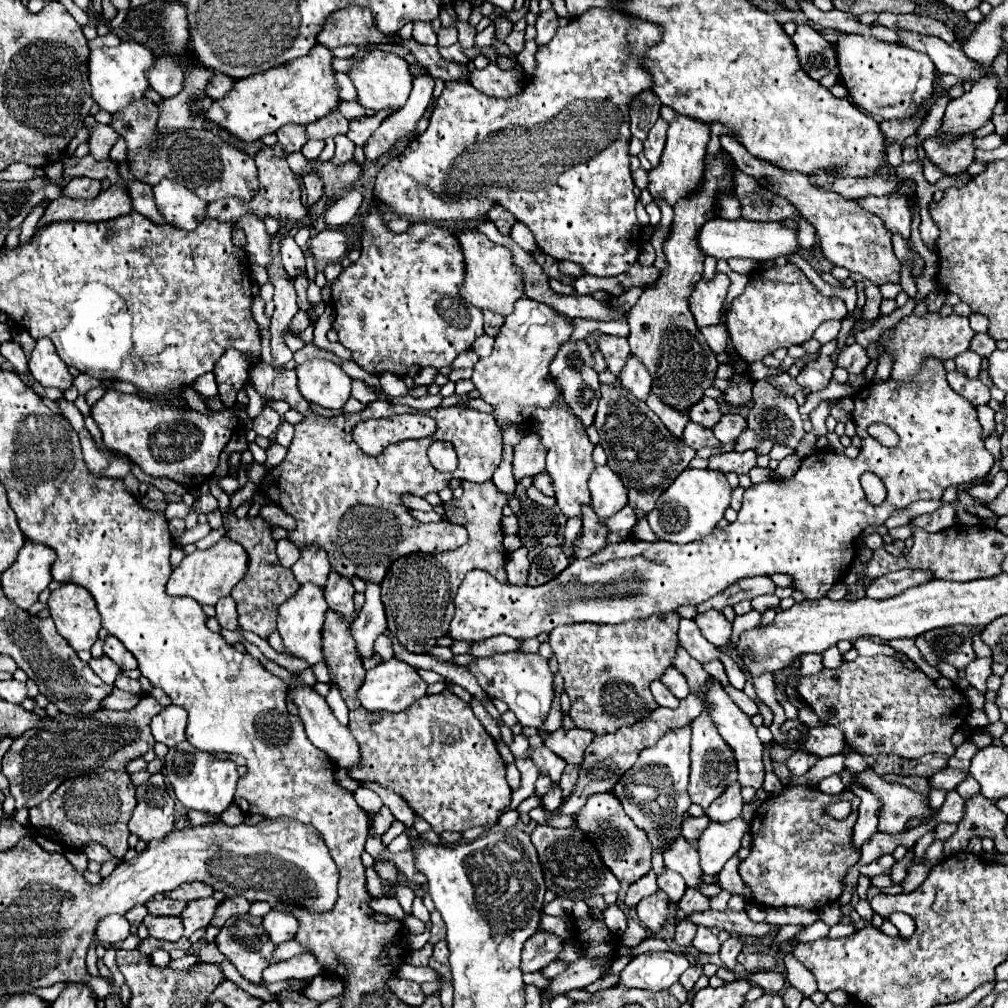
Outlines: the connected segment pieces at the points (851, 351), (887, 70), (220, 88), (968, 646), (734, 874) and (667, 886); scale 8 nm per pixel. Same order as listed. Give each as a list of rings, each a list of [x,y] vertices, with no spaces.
[[[852,344],[852,346],[846,346],[840,354],[838,354],[838,362],[836,366],[842,366],[846,368],[850,374],[862,374],[864,368],[868,366],[870,358],[866,354],[866,348],[860,346],[860,344]]]
[[[840,34],[836,54],[842,84],[848,88],[858,108],[878,120],[914,118],[920,112],[920,106],[934,92],[934,62],[926,54],[908,46],[880,42],[870,36]]]
[[[216,74],[216,76],[212,78],[212,82],[208,82],[208,86],[206,86],[206,94],[210,94],[212,100],[222,98],[222,96],[232,88],[232,84],[234,84],[234,80],[226,78],[224,74]]]
[[[948,626],[944,630],[928,630],[916,638],[916,646],[930,666],[948,662],[956,668],[966,668],[974,658],[972,638],[978,636],[984,626]]]
[[[736,854],[736,856],[732,856],[732,858],[726,862],[726,866],[722,868],[722,872],[718,874],[718,884],[720,884],[722,890],[726,890],[726,892],[730,892],[730,894],[740,894],[740,896],[748,902],[750,890],[744,886],[742,878],[740,878],[740,874],[738,874],[738,864],[740,864],[740,858],[738,858],[738,854]]]
[[[664,868],[664,872],[658,876],[658,886],[660,886],[660,890],[664,890],[668,894],[668,898],[672,902],[678,902],[686,890],[686,884],[680,878],[680,874],[676,874],[668,868]]]

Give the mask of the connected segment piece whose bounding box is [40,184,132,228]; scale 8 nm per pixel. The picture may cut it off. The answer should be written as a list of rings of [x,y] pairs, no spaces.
[[[115,184],[91,200],[75,200],[62,196],[50,202],[46,208],[40,228],[58,220],[88,220],[104,222],[132,212],[132,200],[123,184]]]

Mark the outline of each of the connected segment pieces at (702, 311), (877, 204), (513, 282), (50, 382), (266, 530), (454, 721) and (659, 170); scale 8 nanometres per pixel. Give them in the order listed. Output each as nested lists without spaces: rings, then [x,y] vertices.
[[[716,272],[712,280],[702,278],[700,282],[696,282],[688,298],[688,304],[698,326],[710,326],[720,322],[720,310],[728,288],[730,288],[730,278],[720,272]]]
[[[886,194],[886,196],[868,196],[860,200],[860,206],[866,210],[874,212],[888,228],[888,232],[898,234],[908,240],[910,238],[910,208],[908,208],[908,198],[898,196],[898,194]]]
[[[472,226],[458,228],[454,234],[458,236],[458,242],[460,242],[462,254],[464,254],[464,262],[466,262],[464,286],[460,286],[462,298],[466,298],[472,306],[476,306],[480,310],[488,308],[502,316],[512,314],[514,302],[520,296],[524,296],[524,288],[522,288],[522,274],[518,268],[514,268],[510,252],[504,246],[498,246],[492,240],[488,240],[482,232],[474,230]]]
[[[40,338],[36,342],[28,368],[30,368],[32,376],[46,388],[52,386],[52,388],[66,390],[72,386],[72,374],[70,374],[68,366],[56,354],[56,348],[52,346],[52,342],[48,338]]]
[[[212,476],[208,482],[212,488],[212,496],[218,500],[218,510],[224,516],[224,524],[228,528],[230,540],[242,544],[250,556],[248,574],[234,586],[234,590],[230,594],[238,608],[240,628],[250,630],[250,632],[258,634],[260,638],[268,638],[272,634],[272,630],[276,628],[276,616],[278,616],[280,604],[284,604],[288,598],[292,598],[296,594],[296,590],[300,588],[300,584],[296,582],[292,570],[284,570],[284,566],[280,566],[280,560],[276,558],[276,540],[272,536],[272,524],[268,524],[260,514],[254,518],[237,518],[234,512],[230,512],[230,496],[218,488],[218,478]]]
[[[328,610],[326,622],[324,622],[324,634],[322,634],[322,646],[324,646],[324,662],[328,664],[328,670],[332,674],[332,680],[338,682],[340,694],[344,702],[350,708],[350,722],[348,728],[352,736],[356,738],[360,746],[360,762],[364,766],[356,766],[356,770],[348,770],[348,776],[356,782],[378,782],[380,786],[394,790],[400,794],[410,808],[422,816],[434,832],[464,832],[474,826],[488,826],[494,828],[498,824],[498,818],[502,812],[510,806],[512,790],[504,778],[506,764],[502,762],[496,742],[492,736],[484,730],[480,720],[474,716],[468,702],[454,696],[448,688],[442,694],[436,696],[424,696],[420,702],[414,702],[408,710],[402,712],[368,712],[356,702],[356,684],[364,682],[366,670],[362,668],[362,660],[356,652],[354,638],[348,634],[348,624],[340,620],[340,614]]]
[[[676,116],[670,122],[662,162],[652,172],[648,172],[648,190],[656,202],[666,200],[670,206],[674,206],[678,200],[686,198],[700,186],[704,176],[704,156],[708,140],[710,140],[710,126],[704,122],[696,122],[694,118],[684,116]]]

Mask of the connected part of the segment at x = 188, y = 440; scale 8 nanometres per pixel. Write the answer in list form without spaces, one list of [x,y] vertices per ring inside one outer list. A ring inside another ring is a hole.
[[[228,348],[222,358],[216,364],[214,376],[216,376],[216,384],[218,384],[218,398],[224,404],[224,410],[214,412],[214,414],[200,414],[196,410],[188,410],[188,408],[172,408],[172,406],[164,406],[146,398],[140,398],[136,394],[124,394],[118,390],[106,390],[106,394],[96,402],[96,408],[92,406],[92,418],[96,420],[98,428],[102,430],[104,436],[104,444],[118,452],[128,456],[130,460],[134,460],[146,474],[156,476],[156,478],[170,478],[178,484],[184,484],[188,488],[196,488],[202,486],[214,472],[216,464],[218,464],[218,456],[220,452],[226,448],[228,440],[232,438],[234,430],[238,428],[238,416],[232,412],[236,406],[236,394],[244,388],[244,384],[248,382],[248,370],[250,370],[250,362],[248,358],[244,358],[244,354],[238,354],[238,350]]]

